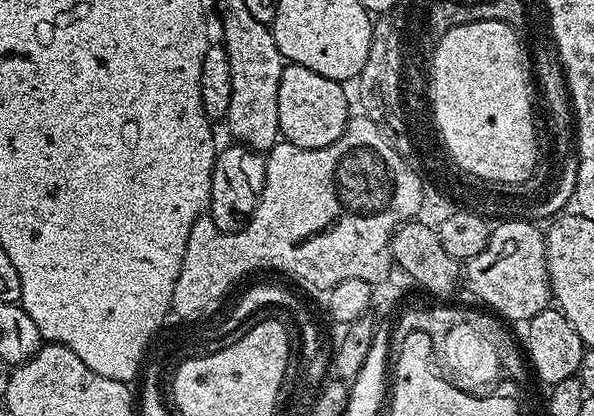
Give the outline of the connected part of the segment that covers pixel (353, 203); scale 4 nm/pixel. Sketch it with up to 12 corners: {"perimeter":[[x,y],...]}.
{"perimeter":[[367,121],[265,154],[246,225],[189,231],[174,312],[246,273],[383,281],[419,184]]}

